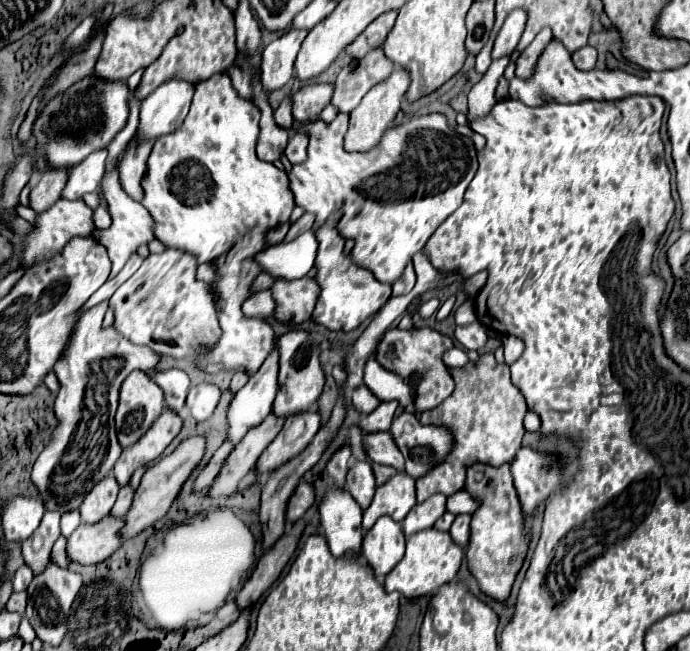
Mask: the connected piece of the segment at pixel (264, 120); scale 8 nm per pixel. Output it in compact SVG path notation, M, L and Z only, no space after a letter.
M255 78L255 96L259 96L259 100L255 100L255 104L261 110L261 120L259 120L259 138L257 138L257 156L265 162L277 162L287 146L289 140L289 132L279 128L273 122L273 110L267 102L267 96L263 96L263 88L261 82Z

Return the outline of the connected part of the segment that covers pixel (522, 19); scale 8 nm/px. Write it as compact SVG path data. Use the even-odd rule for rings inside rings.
M521 8L519 10L513 10L505 18L505 22L503 22L503 26L501 26L501 30L499 30L497 38L495 38L493 60L511 54L517 48L517 42L519 42L523 30L525 30L525 22L527 22L527 12L521 10Z

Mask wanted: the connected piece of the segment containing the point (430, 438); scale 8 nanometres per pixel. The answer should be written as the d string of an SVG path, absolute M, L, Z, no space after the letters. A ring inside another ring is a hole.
M409 412L399 414L389 432L405 456L405 472L413 478L429 472L443 456L447 456L447 448L451 448L451 432L447 432L447 428L427 428Z

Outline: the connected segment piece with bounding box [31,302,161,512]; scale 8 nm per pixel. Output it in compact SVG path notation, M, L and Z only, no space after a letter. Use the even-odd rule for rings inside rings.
M107 302L83 312L79 326L75 326L75 332L71 334L65 356L55 364L55 376L61 386L55 398L57 428L47 448L39 454L31 474L47 510L77 510L87 492L113 470L113 464L123 450L115 436L119 388L133 370L141 370L149 378L155 378L161 360L161 354L147 346L131 344L114 326L103 328L105 310Z

